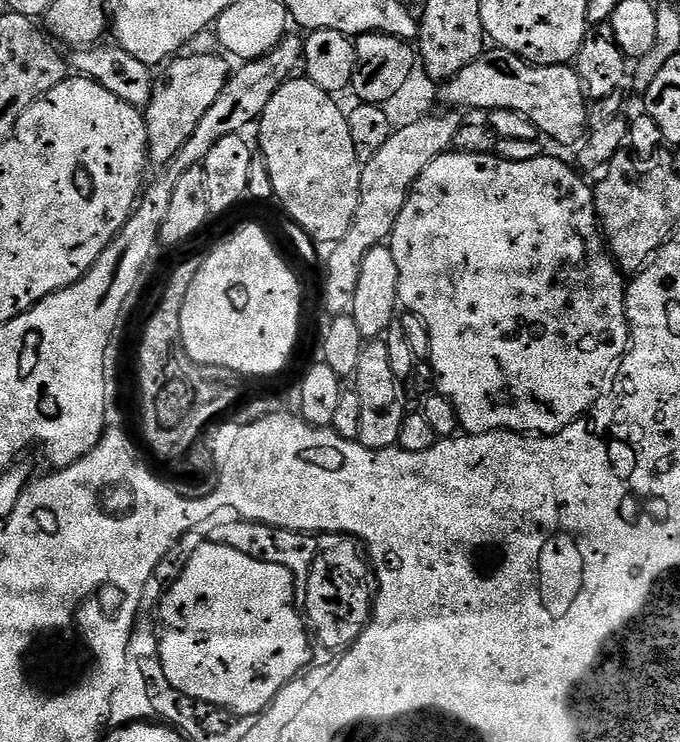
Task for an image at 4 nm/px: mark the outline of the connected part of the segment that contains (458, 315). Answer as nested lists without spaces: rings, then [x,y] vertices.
[[[449,150],[422,170],[408,191],[402,214],[398,214],[390,247],[398,266],[399,303],[403,311],[418,314],[418,318],[426,322],[426,330],[430,334],[430,365],[436,375],[435,391],[453,404],[459,427],[469,436],[487,432],[552,436],[591,410],[612,389],[622,371],[622,361],[630,343],[628,312],[624,309],[626,280],[606,247],[596,215],[593,185],[587,184],[584,181],[587,179],[569,164],[563,164],[548,154],[530,162],[510,162],[495,154],[487,156]]]

